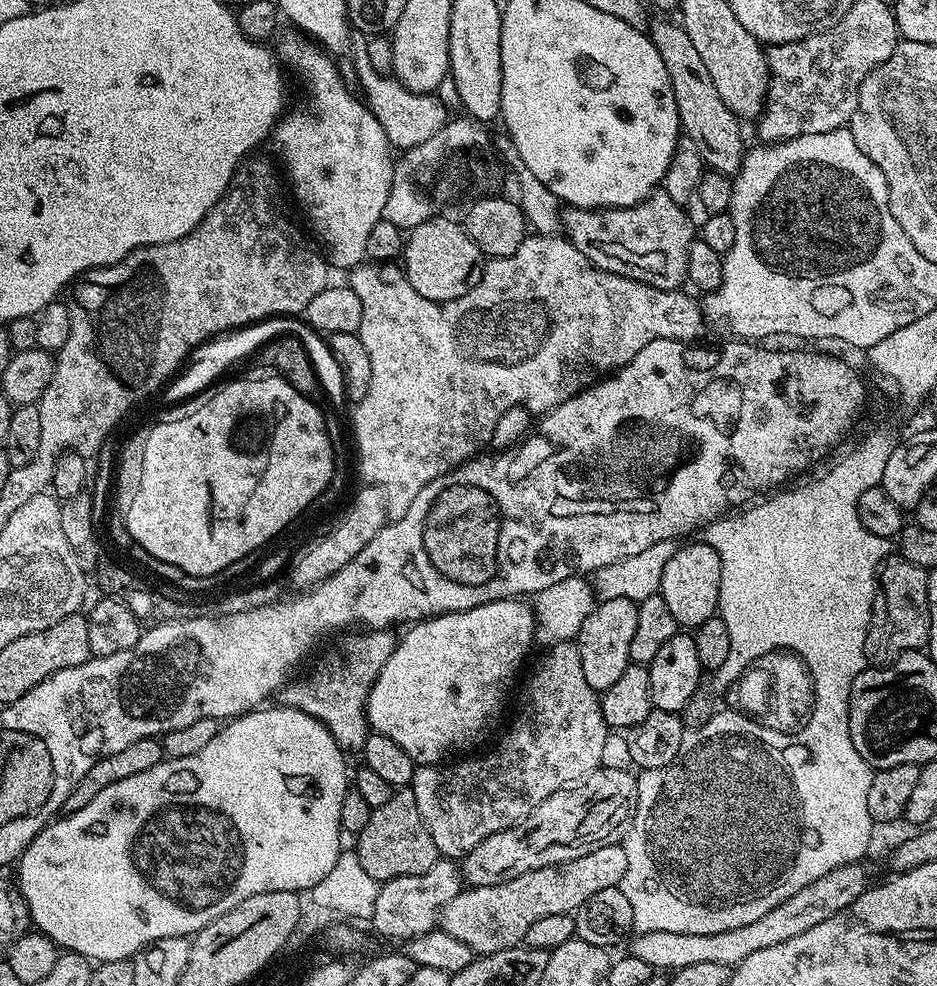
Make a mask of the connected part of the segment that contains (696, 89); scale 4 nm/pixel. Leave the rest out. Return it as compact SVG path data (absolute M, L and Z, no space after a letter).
M656 19L651 21L650 35L658 50L658 55L662 57L662 62L666 66L666 74L670 74L670 86L674 86L674 102L678 102L678 118L683 135L688 136L698 147L705 165L711 171L718 172L721 175L734 176L744 160L746 151L746 143L744 144L740 130L741 121L730 110L730 106L726 106L726 102L722 102L722 97L718 95L718 90L714 87L710 73L706 71L706 62L702 62L694 42L690 42L690 34L686 34L686 30L675 19Z

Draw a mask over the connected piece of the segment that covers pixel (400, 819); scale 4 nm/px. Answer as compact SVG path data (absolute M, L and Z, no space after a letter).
M411 787L393 791L390 802L373 808L366 830L358 833L355 840L354 851L358 854L358 862L362 862L370 878L381 882L422 874L430 870L438 859L434 838L430 838L430 830L424 825L422 814L418 814L418 802L414 802Z

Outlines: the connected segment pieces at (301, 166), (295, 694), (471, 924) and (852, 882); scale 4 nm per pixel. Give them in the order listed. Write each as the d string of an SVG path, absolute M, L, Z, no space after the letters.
M295 35L281 42L278 56L308 87L312 116L285 115L270 140L276 143L279 163L282 168L284 163L305 214L328 247L329 265L351 270L365 263L370 229L374 222L383 219L382 208L390 195L395 172L394 149L367 103L343 84L336 62L311 39Z
M364 630L361 636L352 636L349 640L341 642L337 648L332 648L316 665L312 668L309 676L304 676L301 680L293 679L284 685L278 693L279 703L285 708L297 708L306 714L310 714L316 720L322 721L326 730L340 743L341 748L345 750L363 749L366 738L370 735L368 727L368 693L371 692L382 666L394 654L396 649L397 637L391 636L393 633L388 630Z
M623 843L607 844L595 848L590 854L582 854L576 860L567 860L565 864L551 864L518 874L518 878L505 884L465 887L440 911L439 927L458 938L458 942L466 942L476 954L514 948L524 944L526 930L530 930L538 918L546 918L546 914L575 913L582 902L598 894L598 890L619 886L625 874Z
M863 863L843 864L830 874L818 878L818 882L810 882L810 886L802 886L798 894L786 898L774 910L762 914L755 922L740 926L734 930L722 930L722 934L670 934L670 930L654 930L653 932L636 932L631 937L630 955L642 958L654 970L675 970L682 966L694 966L698 962L719 962L722 966L733 969L746 962L750 954L758 950L767 950L769 946L778 946L778 942L786 942L818 926L818 922L826 922L826 918L834 918L838 910L846 910L854 898L858 898L870 887L868 872Z

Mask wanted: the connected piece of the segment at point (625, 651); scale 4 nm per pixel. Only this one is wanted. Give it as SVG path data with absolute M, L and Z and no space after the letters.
M613 598L610 601L599 601L593 612L582 624L578 643L582 654L582 670L586 674L586 682L590 682L592 689L603 694L614 681L622 675L622 670L630 662L630 641L634 639L634 629L638 626L638 603L630 598Z

